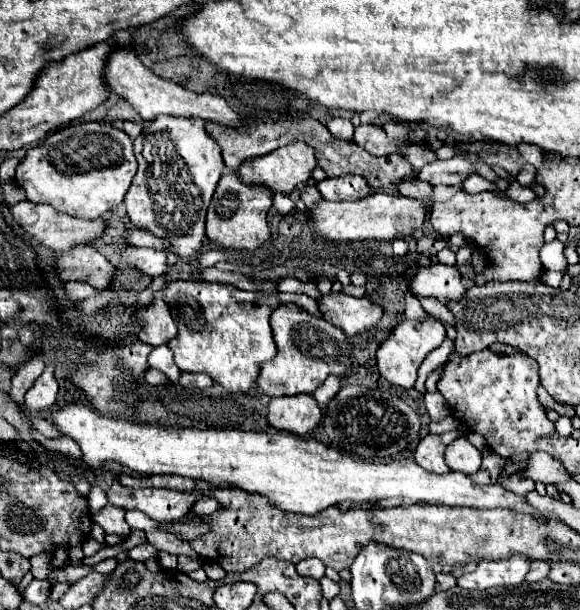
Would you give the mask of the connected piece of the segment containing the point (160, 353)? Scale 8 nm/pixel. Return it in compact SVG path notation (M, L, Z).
M168 345L154 347L152 353L150 353L148 363L150 363L150 367L162 371L162 373L164 373L170 381L174 381L174 383L178 381L178 377L180 377L180 373L182 373L182 371L176 367L176 363L174 363L174 357L172 357L172 351L168 349Z

